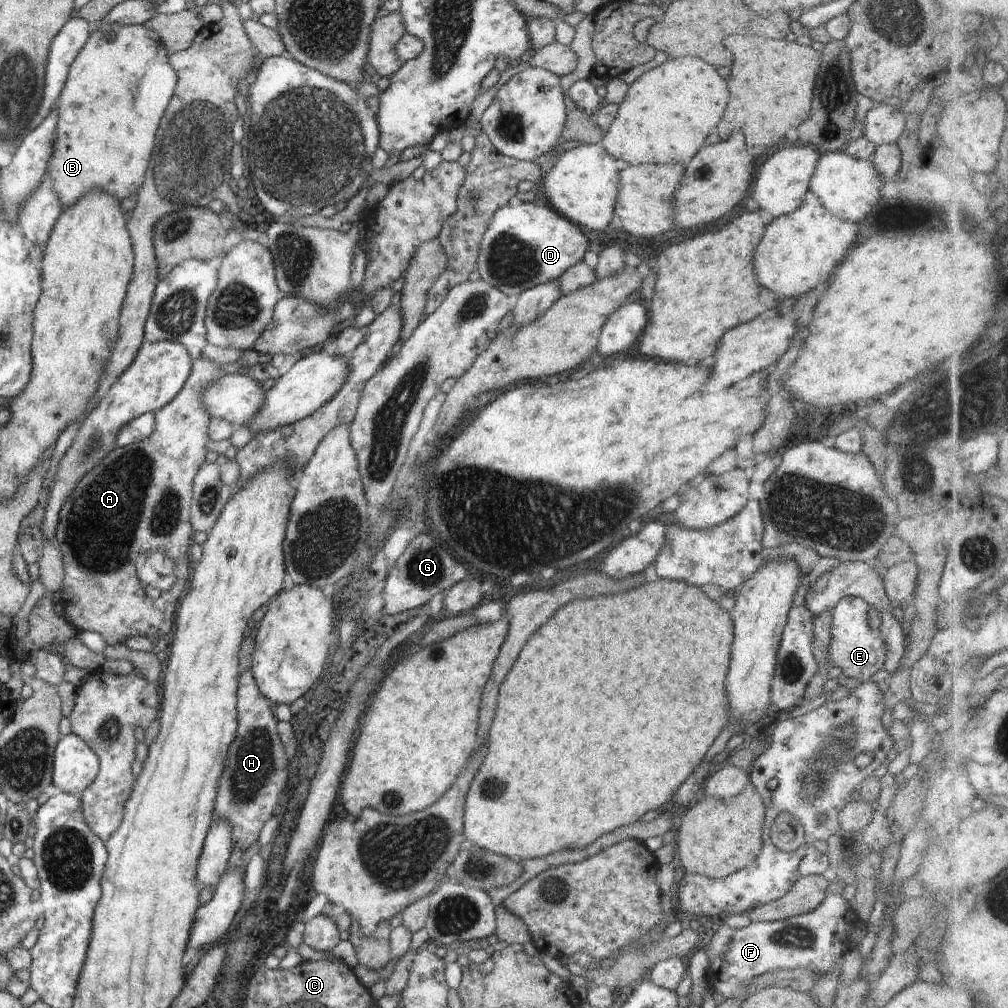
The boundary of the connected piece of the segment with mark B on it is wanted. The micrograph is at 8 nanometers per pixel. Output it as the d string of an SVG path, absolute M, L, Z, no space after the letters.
M106 23L99 26L94 32L90 33L88 40L85 42L84 48L78 53L74 62L70 65L64 88L57 102L57 110L60 112L56 128L54 129L55 139L53 142L53 151L47 162L48 181L58 196L62 211L64 208L72 207L78 202L81 196L84 196L91 189L99 189L106 194L112 195L119 201L128 198L128 196L136 195L138 189L142 186L150 155L154 150L154 139L156 138L156 130L158 124L167 111L170 101L174 98L177 87L177 74L174 68L170 66L169 54L165 46L161 43L160 37L154 31L148 30L144 25L128 25L120 26L119 24Z

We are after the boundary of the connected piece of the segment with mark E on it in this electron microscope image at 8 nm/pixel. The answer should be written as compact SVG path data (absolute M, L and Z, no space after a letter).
M845 596L833 608L832 622L829 628L831 639L825 643L830 668L838 666L842 670L841 676L856 678L861 683L870 681L870 677L884 666L887 651L884 639L881 637L881 629L872 629L868 625L870 607L859 596Z

